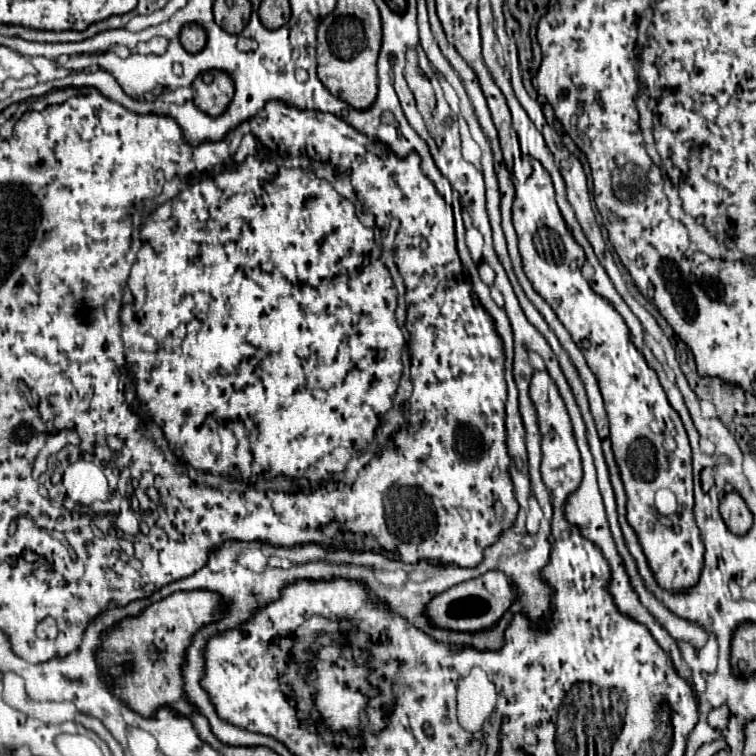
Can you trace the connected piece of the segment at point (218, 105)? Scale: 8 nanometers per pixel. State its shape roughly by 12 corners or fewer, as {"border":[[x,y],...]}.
{"border":[[222,70],[198,74],[194,104],[210,116],[222,114],[234,82]]}

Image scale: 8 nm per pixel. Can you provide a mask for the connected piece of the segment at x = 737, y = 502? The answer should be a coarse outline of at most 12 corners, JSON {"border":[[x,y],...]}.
{"border":[[738,492],[720,500],[720,514],[734,534],[752,526],[752,514]]}

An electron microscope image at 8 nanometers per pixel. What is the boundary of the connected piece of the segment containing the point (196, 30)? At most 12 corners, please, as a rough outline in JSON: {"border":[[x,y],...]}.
{"border":[[198,24],[180,30],[180,42],[188,52],[200,52],[206,32]]}

